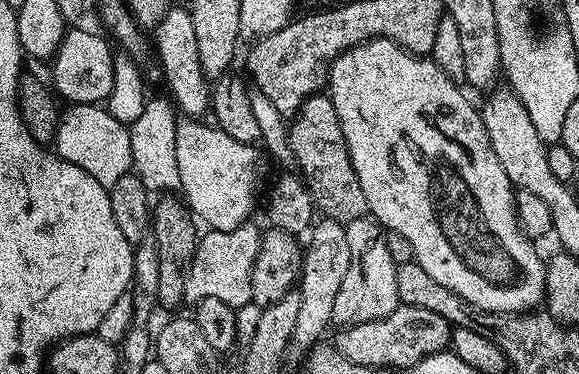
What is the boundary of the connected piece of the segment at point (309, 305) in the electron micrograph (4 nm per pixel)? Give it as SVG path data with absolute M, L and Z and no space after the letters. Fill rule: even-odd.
M322 216L311 225L308 231L310 243L307 241L302 256L302 277L296 287L300 296L300 313L296 315L296 332L293 345L301 351L321 343L322 333L332 326L332 307L336 304L336 292L340 292L340 284L348 272L350 249L348 236L343 223Z

